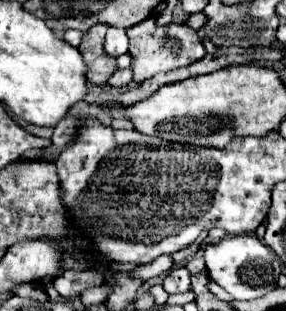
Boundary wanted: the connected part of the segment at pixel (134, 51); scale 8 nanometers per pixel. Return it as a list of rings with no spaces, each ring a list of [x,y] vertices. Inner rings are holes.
[[[146,18],[144,22],[128,28],[128,38],[130,38],[134,82],[138,82],[138,84],[142,84],[144,80],[152,78],[158,72],[168,72],[168,70],[176,70],[182,66],[190,66],[206,56],[202,38],[196,34],[196,30],[192,30],[184,24],[172,22],[164,28],[160,28],[154,24],[154,18]]]

